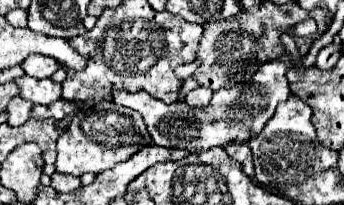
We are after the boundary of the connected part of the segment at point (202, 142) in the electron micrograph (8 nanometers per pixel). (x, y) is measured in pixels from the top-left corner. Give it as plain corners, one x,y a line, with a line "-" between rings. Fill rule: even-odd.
307,19
307,21
287,29
281,37
285,53
281,57
277,57
275,61
269,61
267,65
259,67
259,71
253,77
253,93
251,93
251,83
241,83
231,89
219,89
213,93
209,107
199,109
199,111
191,111
187,107
187,103
167,105
159,99
153,99
149,93
143,93
143,91
127,93
127,91
115,89
113,103
139,111
143,115
143,119
147,121
147,129
149,129
155,145
189,149
191,153
199,153
199,151
205,151
215,145
223,147
229,141
249,141
251,133
259,133
263,129
263,125
273,117
275,107
281,101
285,101
291,93
285,73
291,65
297,65
303,59
303,55
299,53
299,47
297,47
297,39
299,37
313,37
317,31
319,31
319,27
317,27
315,19

